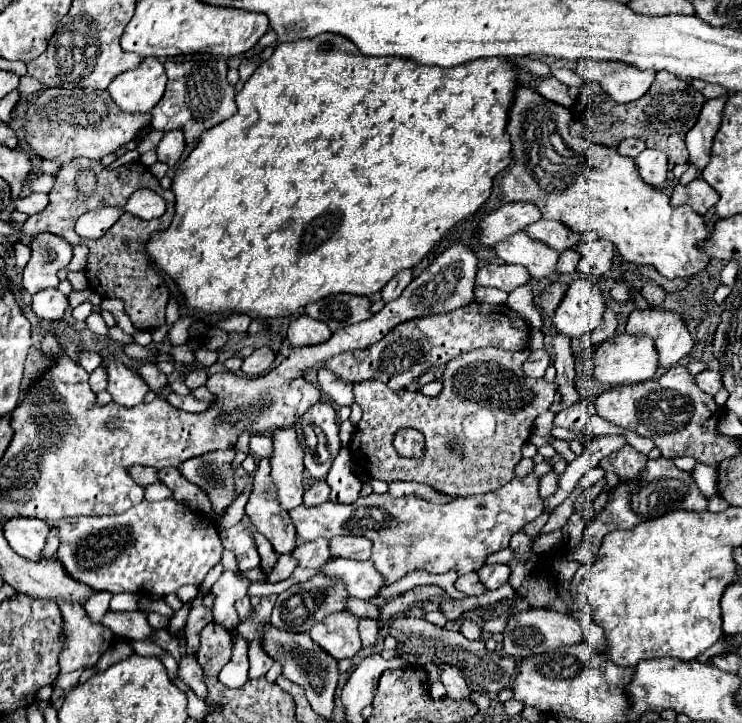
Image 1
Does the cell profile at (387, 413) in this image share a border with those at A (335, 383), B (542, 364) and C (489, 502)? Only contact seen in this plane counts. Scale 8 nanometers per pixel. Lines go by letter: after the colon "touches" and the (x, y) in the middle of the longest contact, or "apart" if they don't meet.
A: touches (353, 393)
B: touches (525, 373)
C: touches (485, 492)

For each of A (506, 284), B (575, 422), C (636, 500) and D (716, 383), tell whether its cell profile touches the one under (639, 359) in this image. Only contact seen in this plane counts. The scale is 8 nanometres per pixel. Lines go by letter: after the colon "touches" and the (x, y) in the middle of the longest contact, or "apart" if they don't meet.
A: apart
B: apart
C: apart
D: apart

